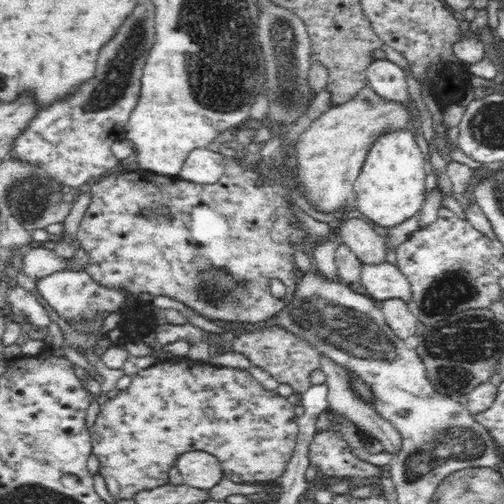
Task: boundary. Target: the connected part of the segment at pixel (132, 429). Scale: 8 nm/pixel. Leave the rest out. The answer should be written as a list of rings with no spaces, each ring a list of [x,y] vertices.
[[[180,357],[179,360],[161,360],[148,368],[135,372],[126,389],[121,390],[114,398],[108,399],[99,406],[100,411],[94,424],[89,428],[89,432],[92,438],[93,453],[99,460],[98,472],[104,478],[110,494],[118,500],[128,500],[128,498],[134,498],[140,490],[152,490],[152,488],[168,484],[168,470],[174,466],[181,454],[190,451],[204,451],[214,455],[222,465],[224,477],[232,482],[265,484],[268,480],[276,481],[280,478],[292,458],[299,432],[294,407],[286,397],[278,395],[276,390],[266,390],[262,387],[262,384],[258,383],[246,369],[203,364],[187,357]]]

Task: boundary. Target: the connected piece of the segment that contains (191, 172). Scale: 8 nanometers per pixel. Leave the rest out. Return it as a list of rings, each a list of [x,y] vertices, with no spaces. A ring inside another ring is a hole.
[[[194,149],[186,158],[178,178],[204,186],[215,184],[222,177],[226,164],[227,158],[222,151]]]

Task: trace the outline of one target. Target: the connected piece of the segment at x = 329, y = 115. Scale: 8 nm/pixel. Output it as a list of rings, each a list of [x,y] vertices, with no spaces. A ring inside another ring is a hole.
[[[370,86],[362,88],[350,100],[330,107],[299,135],[296,149],[295,180],[302,187],[316,211],[332,216],[352,212],[355,200],[354,184],[360,175],[369,150],[384,133],[398,128],[413,129],[412,114],[404,103],[388,100]]]

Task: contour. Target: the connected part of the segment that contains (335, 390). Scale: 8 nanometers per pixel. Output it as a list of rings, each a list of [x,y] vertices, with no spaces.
[[[321,355],[321,369],[326,375],[326,385],[328,385],[328,404],[332,411],[343,414],[346,419],[351,420],[356,427],[370,434],[374,439],[380,441],[384,446],[384,451],[396,454],[402,450],[402,436],[398,430],[392,426],[391,422],[382,418],[372,403],[362,400],[354,391],[351,385],[351,377],[342,365],[332,361],[332,359]]]

